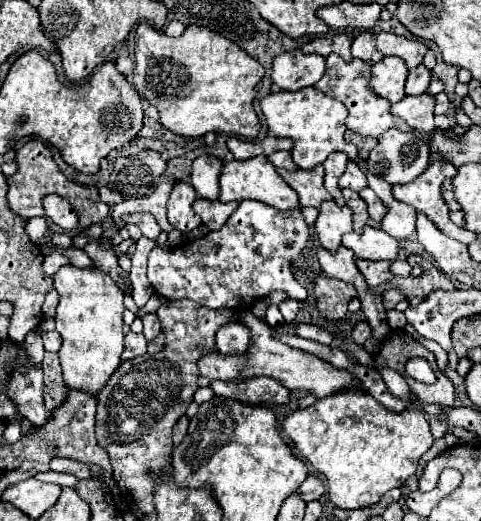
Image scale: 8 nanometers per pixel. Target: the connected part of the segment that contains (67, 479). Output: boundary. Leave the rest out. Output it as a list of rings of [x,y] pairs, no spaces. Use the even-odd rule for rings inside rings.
[[[42,472],[42,474],[36,474],[38,480],[42,482],[52,482],[52,484],[58,484],[58,486],[76,486],[78,478],[72,476],[72,474],[60,474],[60,472]]]

